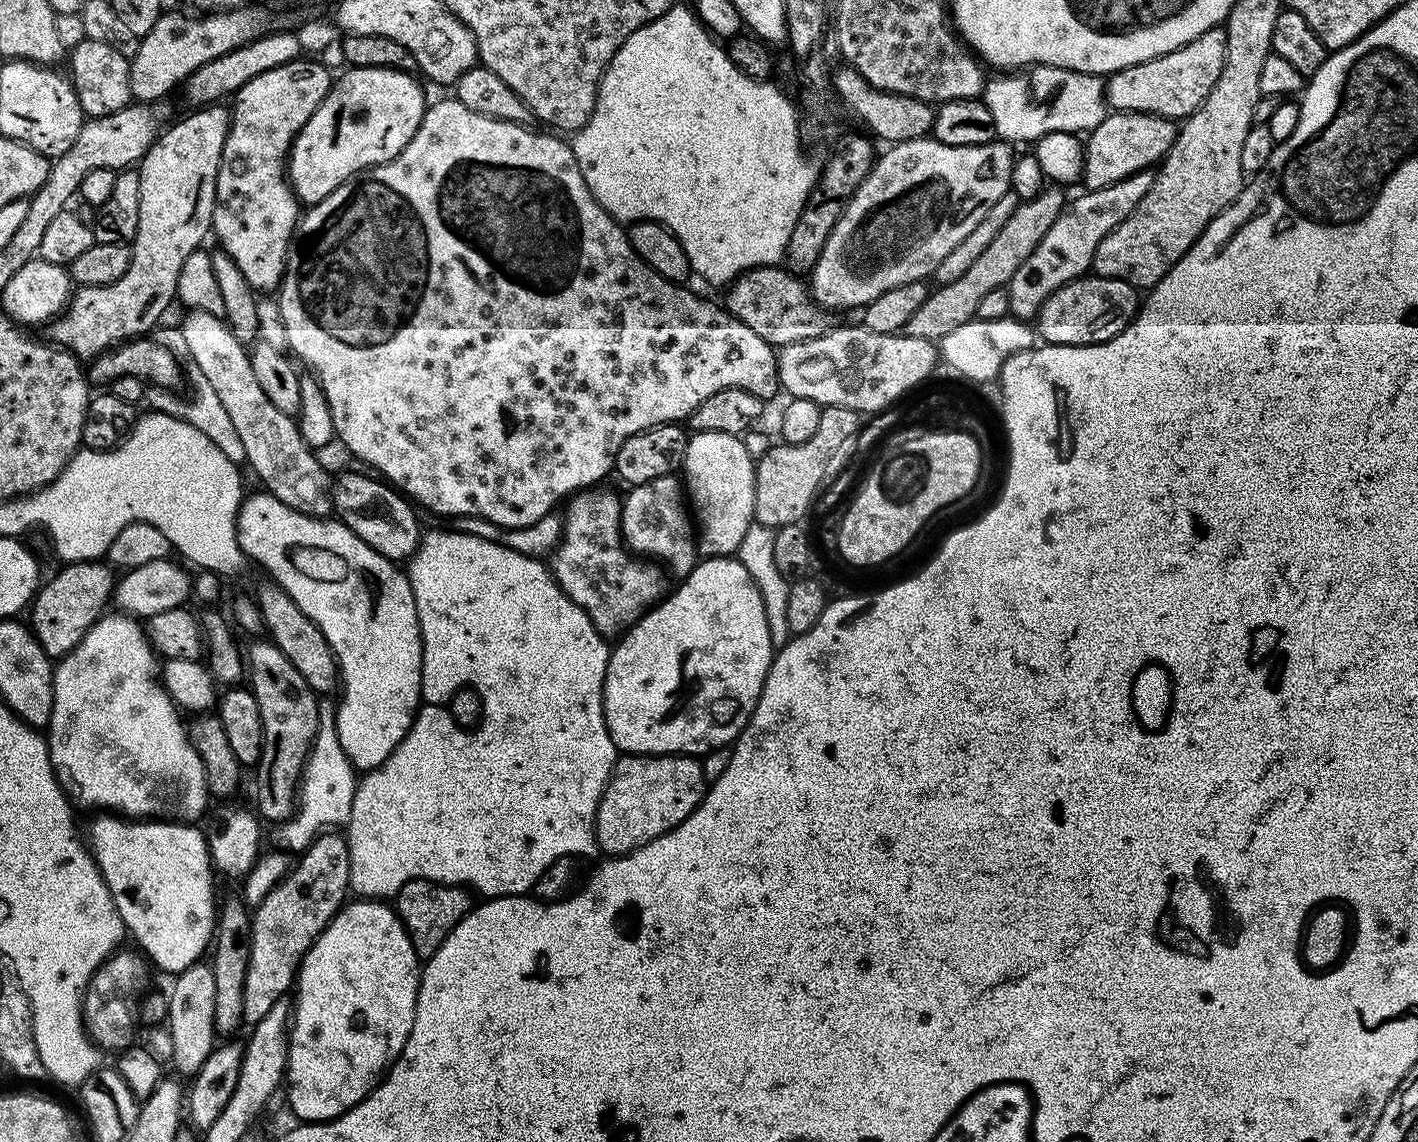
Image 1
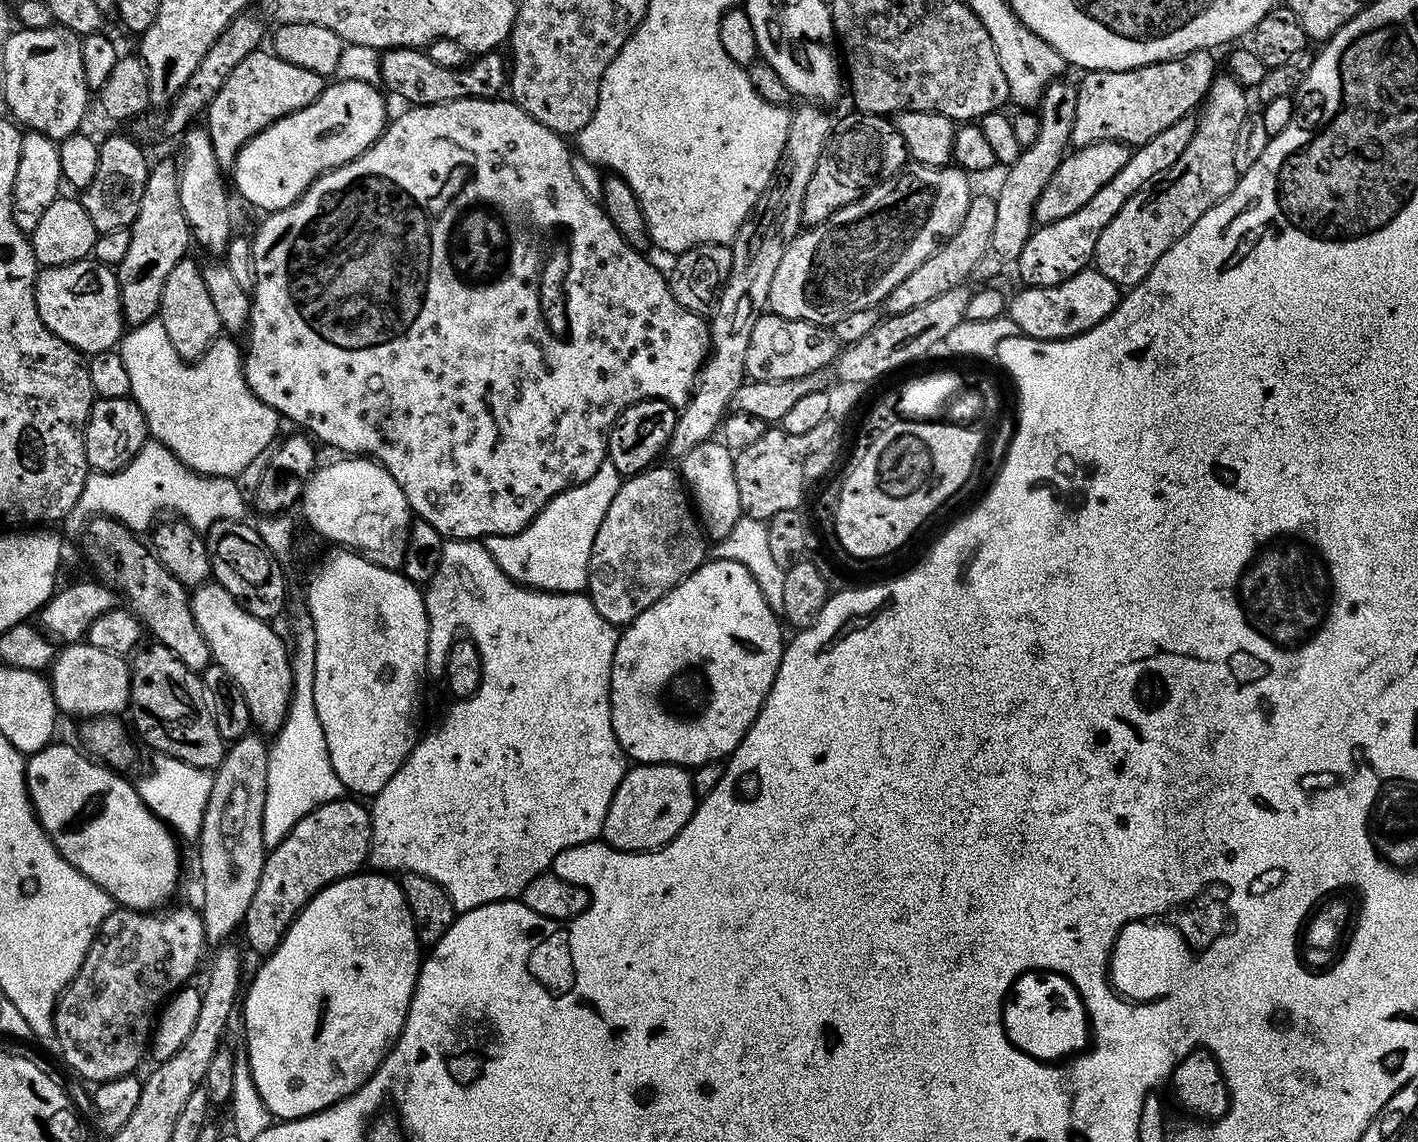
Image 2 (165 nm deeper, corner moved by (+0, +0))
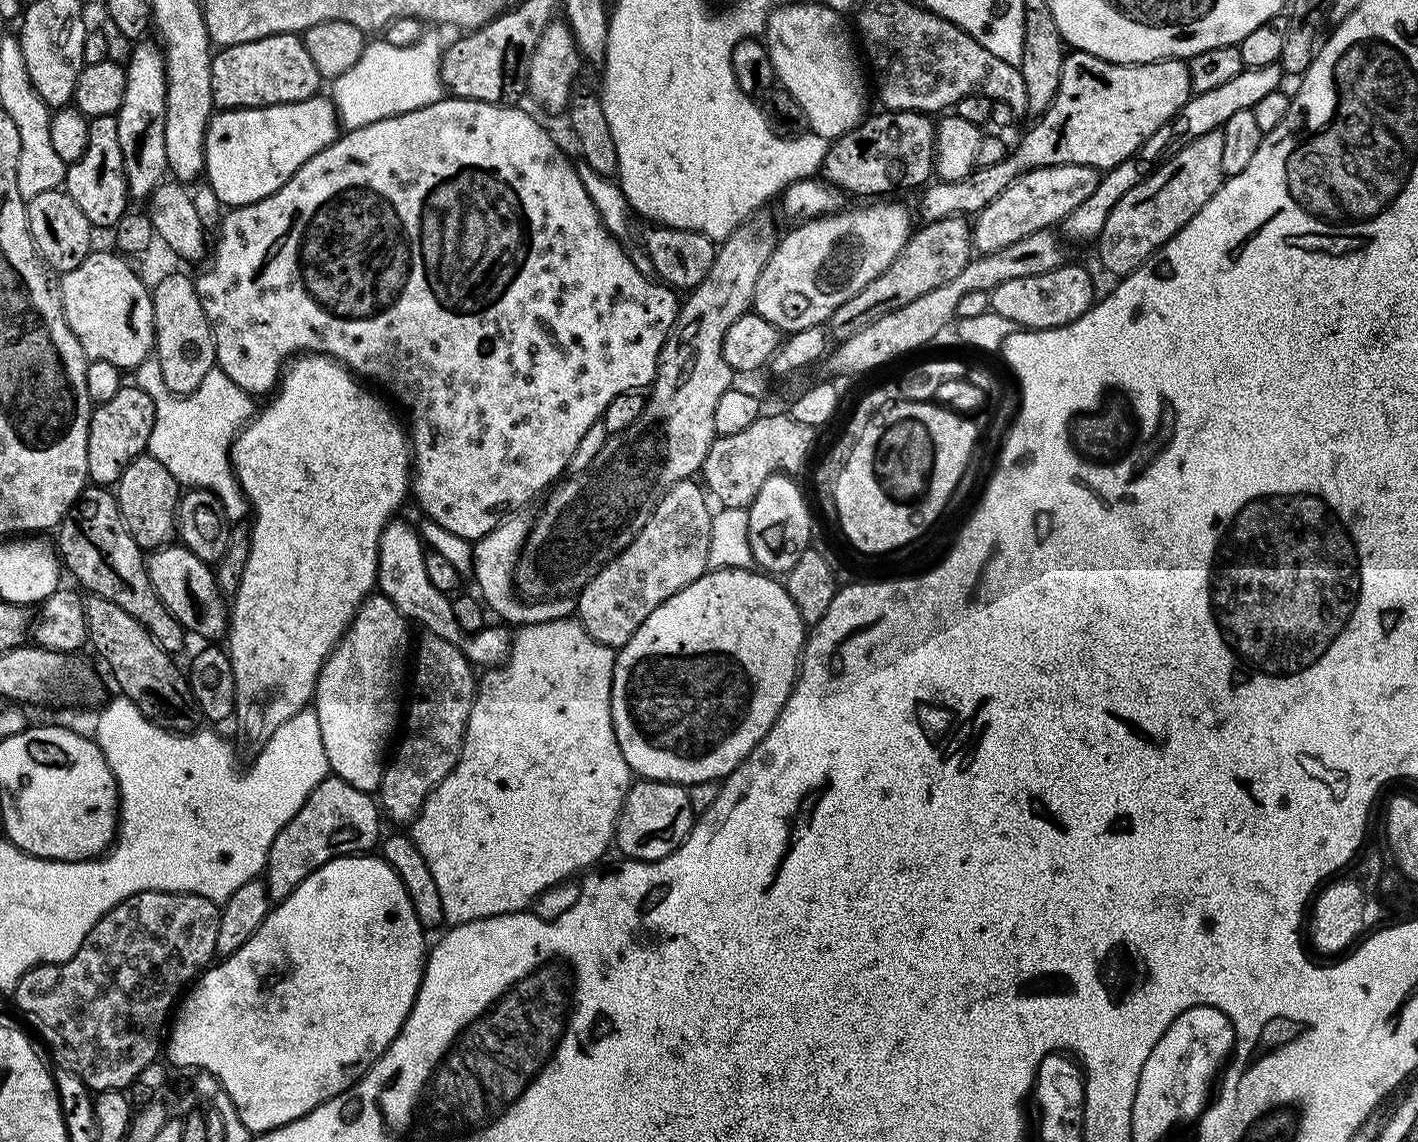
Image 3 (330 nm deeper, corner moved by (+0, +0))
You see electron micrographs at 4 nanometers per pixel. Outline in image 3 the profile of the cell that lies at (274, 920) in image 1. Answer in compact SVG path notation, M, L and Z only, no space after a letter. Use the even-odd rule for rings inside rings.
M327 775L306 798L306 802L282 826L268 851L268 863L262 881L268 890L268 899L279 902L289 896L314 870L326 866L339 856L368 854L381 843L380 820L382 812L371 795L334 775Z

